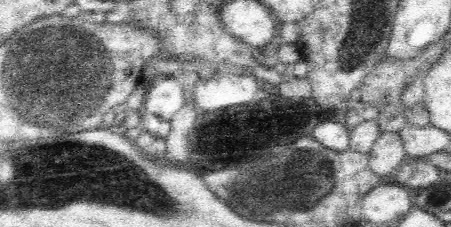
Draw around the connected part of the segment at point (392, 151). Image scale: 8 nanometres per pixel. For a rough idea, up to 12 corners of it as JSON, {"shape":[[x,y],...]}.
{"shape":[[380,132],[369,154],[378,177],[392,175],[405,157],[399,132]]}

